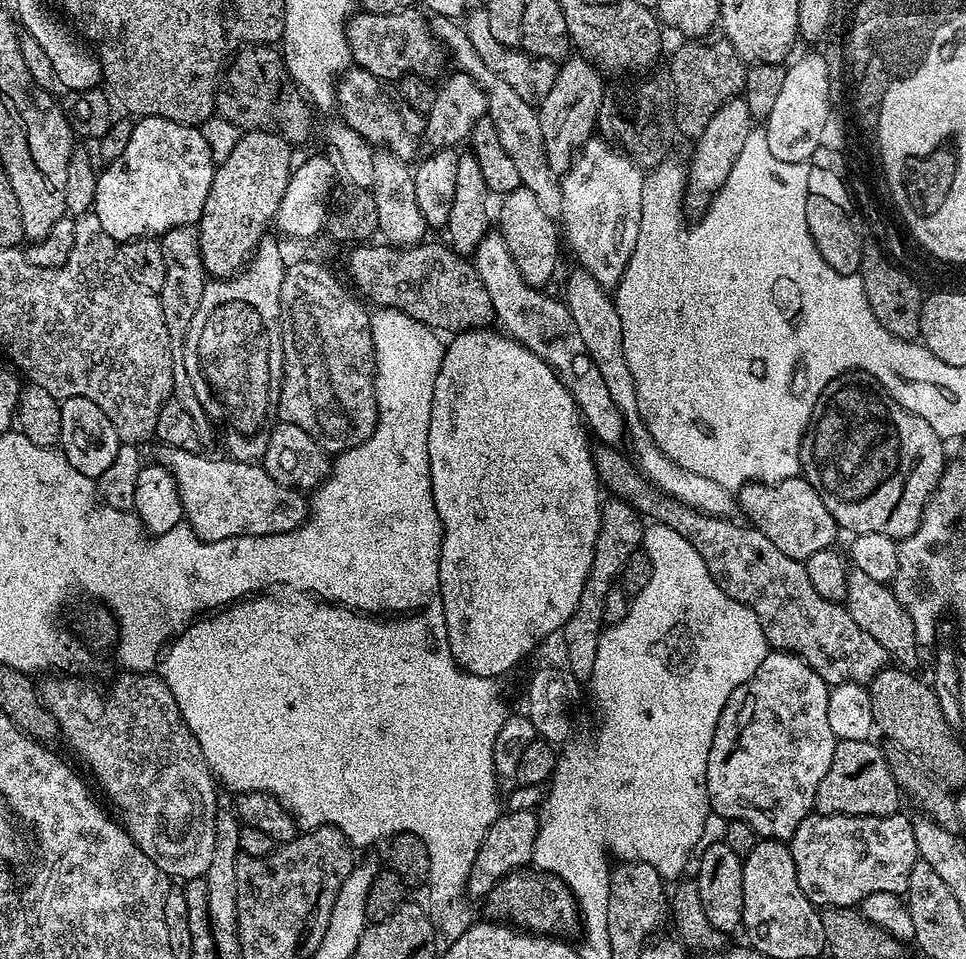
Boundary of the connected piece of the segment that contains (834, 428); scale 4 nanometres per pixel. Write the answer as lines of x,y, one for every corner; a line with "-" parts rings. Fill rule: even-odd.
849,372
825,386
800,443
800,466
803,479
814,486
843,531
845,528
848,534
886,534
899,542
920,532
924,508
946,467
944,448
945,441
930,430
930,422
907,412
873,376

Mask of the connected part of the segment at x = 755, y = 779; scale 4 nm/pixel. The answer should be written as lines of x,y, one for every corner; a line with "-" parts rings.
769,651
766,658
754,670
754,674
726,702
722,714
718,718
718,726
714,730
714,742
710,746
710,758
706,766
706,786
708,787
708,807
713,813
724,816
725,821
741,820
746,822
756,831
757,837
770,840
791,841
792,835
798,830
798,826
813,811
816,803
816,791
818,782
826,778
826,770
830,770
830,762
834,758
834,750
838,743
834,730
830,730
830,718
826,718
826,706
828,705
828,693
830,685
816,673
804,660
797,656
791,656
788,652

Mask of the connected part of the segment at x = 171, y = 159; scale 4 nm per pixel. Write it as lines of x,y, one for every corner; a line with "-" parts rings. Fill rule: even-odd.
142,116
135,121
132,132
136,136
164,136
164,180
156,176
156,160
152,155
155,154
156,148
152,144
144,144
139,148
136,144
128,144
124,148
124,153
109,166
108,169
101,171
96,177
96,193
92,203
92,212
102,222
102,230
110,234
118,242
127,242
129,240
142,240
145,238
159,238
172,228
177,228
183,224
193,226
199,225
200,215
204,200
208,197
208,191
212,185
212,179
217,170
217,165
212,158
212,148
209,144
201,143
200,147
200,184
192,181
192,160
188,156
180,153
180,140
197,140
201,139
199,127
179,124
173,120
167,120
161,116
-
141,152
140,161
135,164
132,156

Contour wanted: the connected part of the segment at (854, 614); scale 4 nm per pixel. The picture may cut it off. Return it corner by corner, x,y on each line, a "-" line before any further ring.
849,567
846,598
842,603
847,608
850,618
854,618
854,622
858,622
858,626
862,626
862,630
866,630
866,634
870,634
874,642
878,642
878,646
885,648
897,665
908,670
915,669
918,645
914,634
914,622
902,606
902,602
898,602
895,591
889,585
874,582
874,578
862,574
862,570

